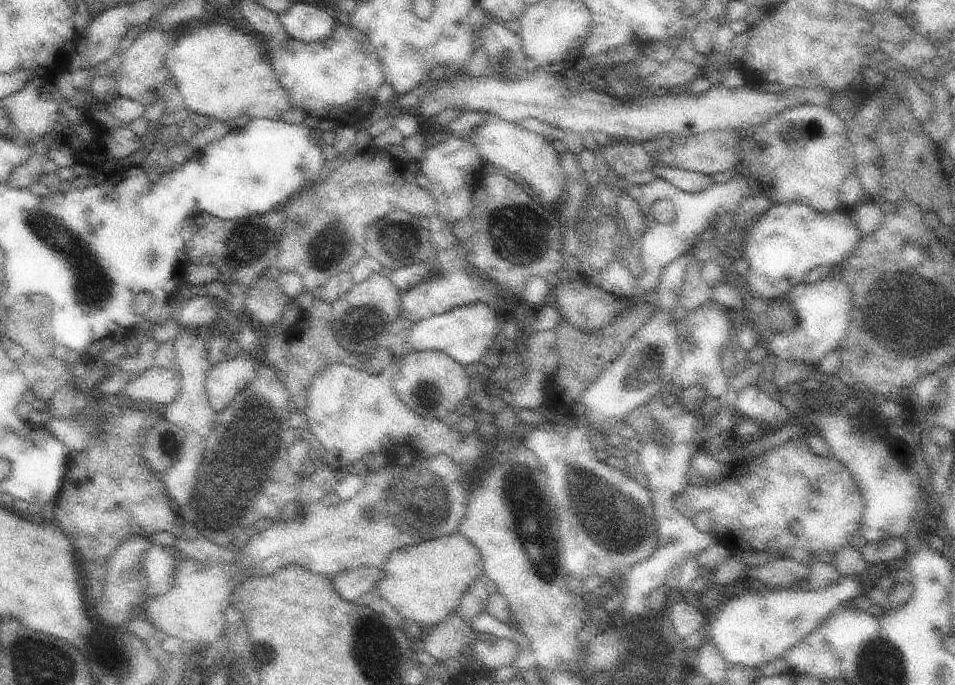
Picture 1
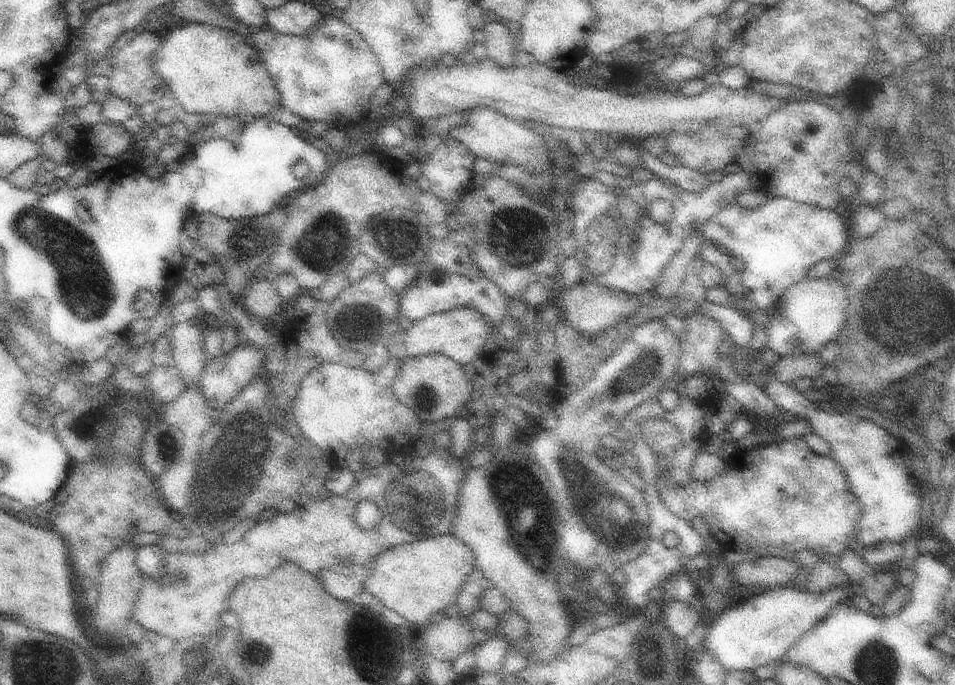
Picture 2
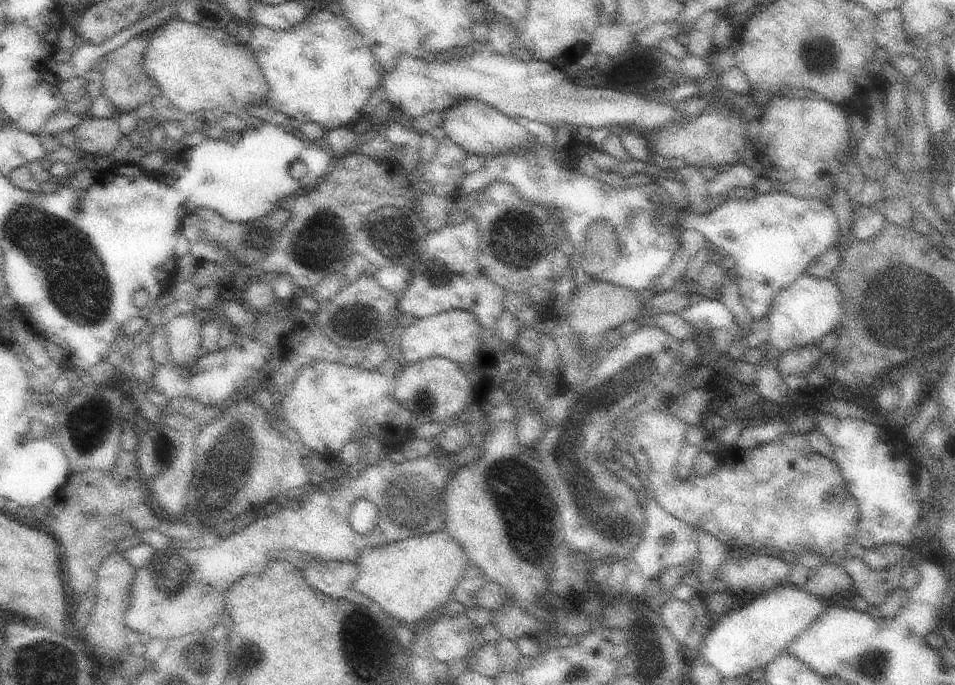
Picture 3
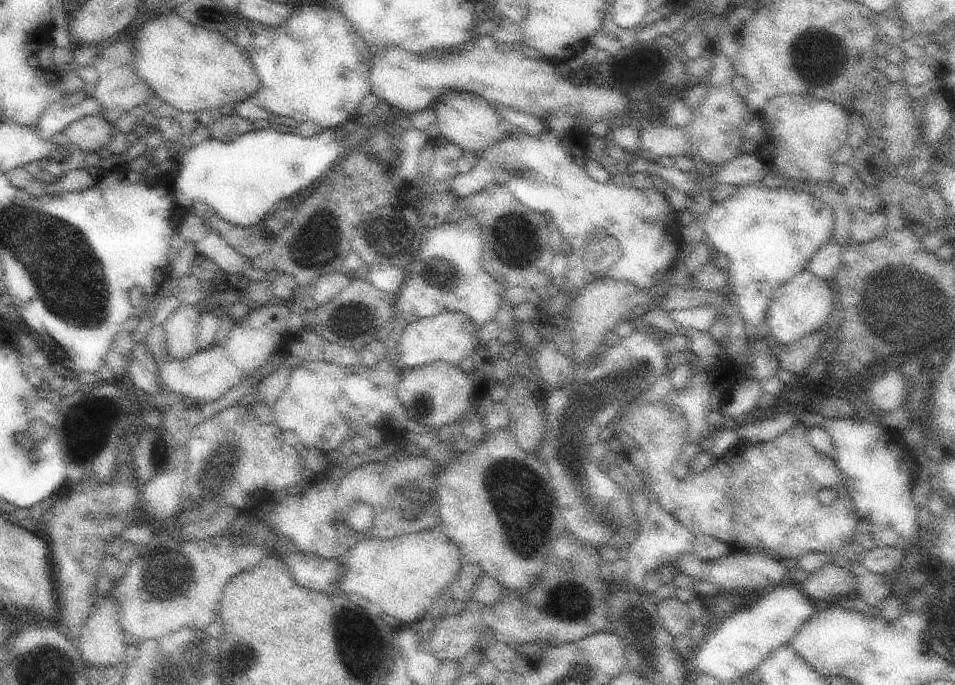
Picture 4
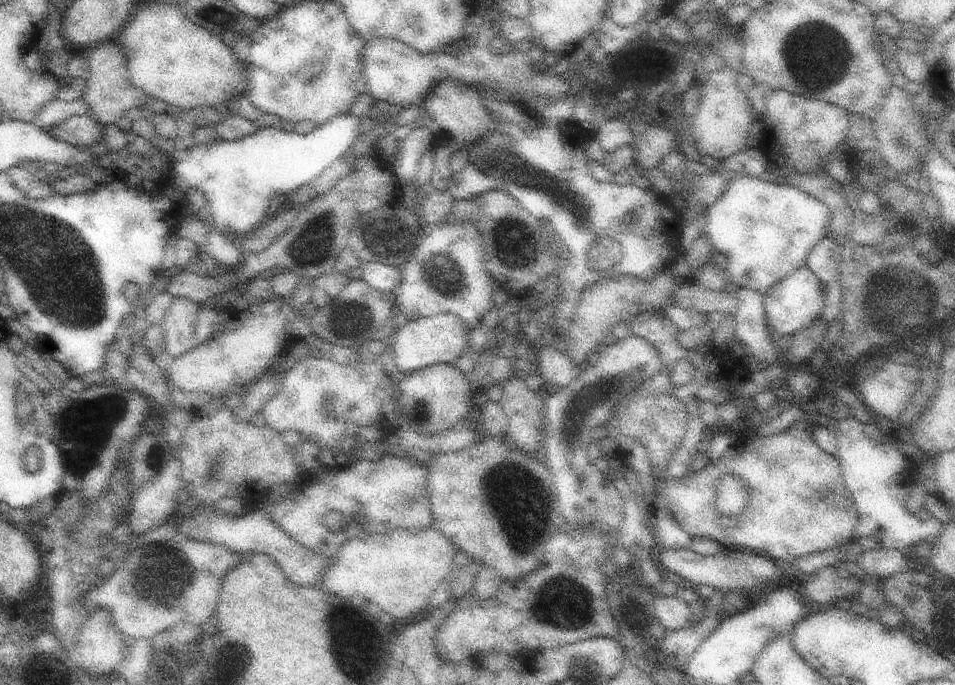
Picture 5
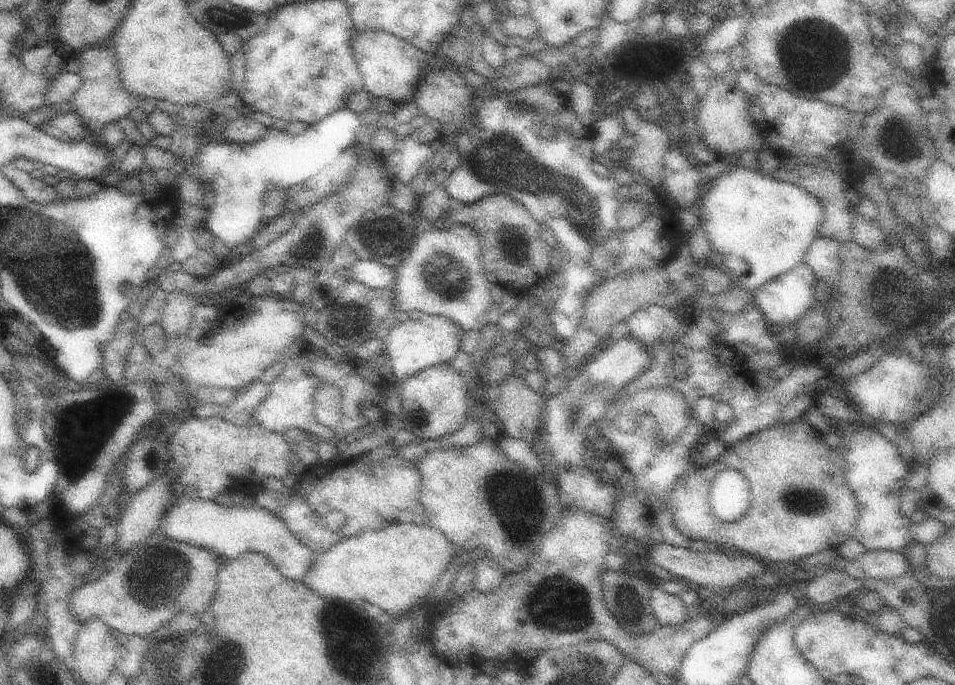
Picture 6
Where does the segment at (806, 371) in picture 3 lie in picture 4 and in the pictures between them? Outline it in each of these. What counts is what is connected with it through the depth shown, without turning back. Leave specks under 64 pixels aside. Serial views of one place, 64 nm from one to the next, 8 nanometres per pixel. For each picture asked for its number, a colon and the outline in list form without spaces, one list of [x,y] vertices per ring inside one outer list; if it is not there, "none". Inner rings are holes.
4: [[[815,332],[809,336],[803,336],[799,342],[793,342],[789,348],[783,350],[783,354],[777,358],[779,368],[793,372],[797,378],[803,378],[807,374],[807,368],[823,358],[819,352],[823,350],[827,332]]]

